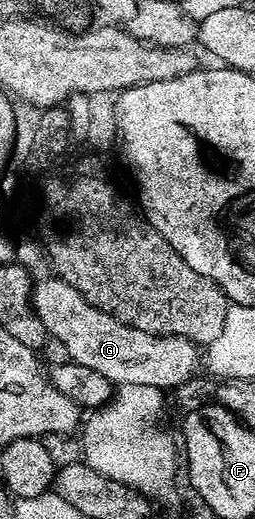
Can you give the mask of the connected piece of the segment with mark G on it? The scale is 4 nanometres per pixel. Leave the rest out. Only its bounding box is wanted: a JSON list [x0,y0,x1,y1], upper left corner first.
[30,277,202,389]

